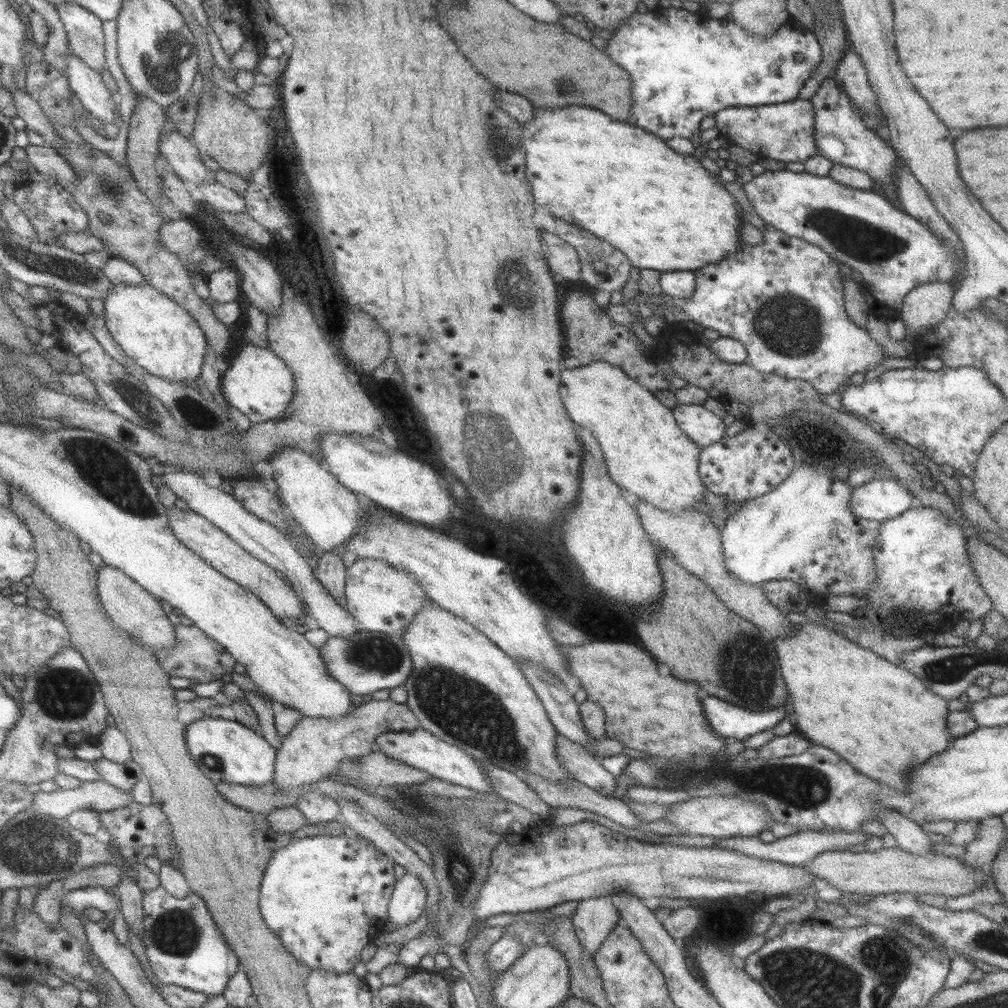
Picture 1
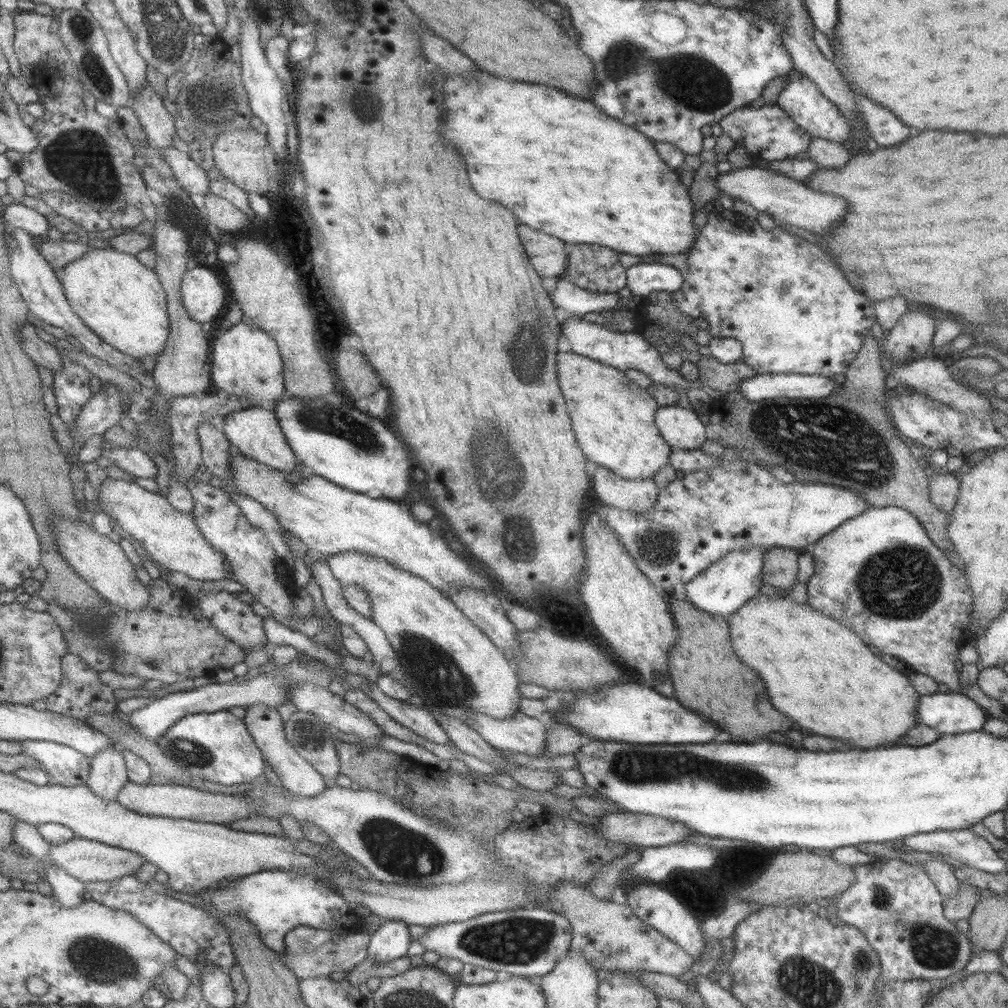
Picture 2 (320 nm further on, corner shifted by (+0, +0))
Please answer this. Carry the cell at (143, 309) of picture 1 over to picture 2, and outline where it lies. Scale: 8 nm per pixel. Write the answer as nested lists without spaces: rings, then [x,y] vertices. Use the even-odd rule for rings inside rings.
[[[92,248],[87,250],[81,258],[63,266],[56,278],[61,284],[63,295],[71,307],[71,311],[103,342],[135,359],[153,357],[155,360],[162,351],[167,340],[169,324],[165,292],[154,274],[154,270],[145,268],[141,262],[136,260],[136,256],[110,248]]]

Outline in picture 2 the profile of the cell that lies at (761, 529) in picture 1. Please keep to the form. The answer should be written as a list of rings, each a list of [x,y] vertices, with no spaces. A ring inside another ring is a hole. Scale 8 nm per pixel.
[[[764,546],[740,548],[728,552],[719,560],[710,564],[703,572],[685,583],[685,592],[681,595],[695,608],[714,616],[726,616],[734,613],[747,600],[759,593],[762,582],[762,554]]]

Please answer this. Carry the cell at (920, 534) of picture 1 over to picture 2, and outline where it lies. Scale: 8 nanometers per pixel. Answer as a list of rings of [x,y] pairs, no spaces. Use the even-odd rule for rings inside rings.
[[[887,505],[882,508],[869,507],[859,516],[844,520],[835,530],[806,545],[803,550],[812,556],[813,561],[813,572],[805,583],[806,603],[809,606],[843,622],[843,626],[849,624],[849,628],[866,645],[869,638],[869,644],[879,652],[896,656],[907,662],[915,672],[927,674],[935,682],[943,682],[950,692],[967,695],[990,718],[1005,720],[1002,702],[987,696],[979,688],[959,686],[959,671],[956,671],[955,660],[961,643],[965,643],[969,636],[971,591],[968,590],[963,571],[951,564],[945,553],[931,542],[911,513]]]

